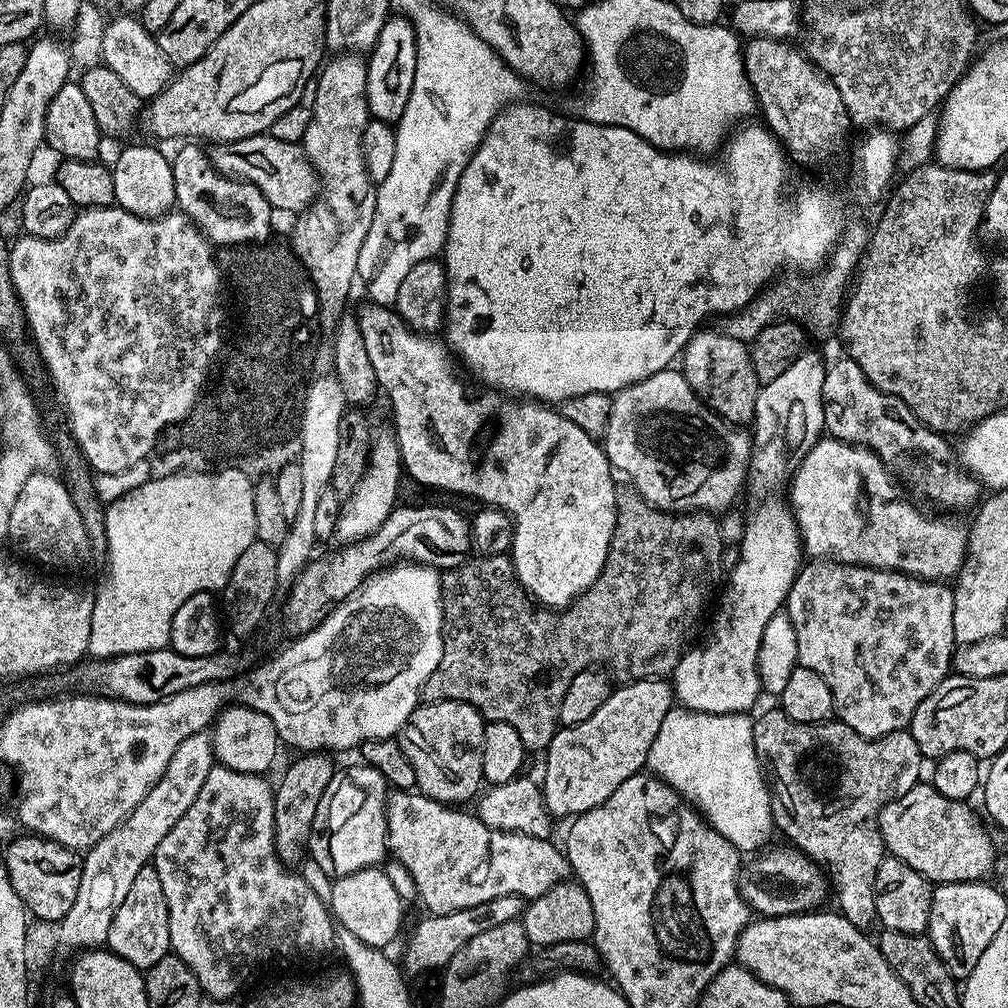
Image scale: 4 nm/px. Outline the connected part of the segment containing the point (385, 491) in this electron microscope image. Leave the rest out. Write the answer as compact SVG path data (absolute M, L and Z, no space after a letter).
M377 435L372 441L372 449L368 455L368 464L364 467L362 478L354 491L347 493L346 499L340 505L340 513L336 522L334 540L337 545L353 544L355 540L364 540L386 522L392 509L397 507L396 491L402 480L402 465L400 451L396 445L395 435Z

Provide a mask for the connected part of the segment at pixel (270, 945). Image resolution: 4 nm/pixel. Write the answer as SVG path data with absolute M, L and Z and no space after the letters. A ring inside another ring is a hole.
M214 766L194 798L194 806L174 822L170 834L156 847L154 867L166 894L171 951L198 978L201 993L214 1000L230 1000L252 968L275 956L312 956L334 944L334 917L329 905L278 858L274 846L274 788L255 772L235 772Z

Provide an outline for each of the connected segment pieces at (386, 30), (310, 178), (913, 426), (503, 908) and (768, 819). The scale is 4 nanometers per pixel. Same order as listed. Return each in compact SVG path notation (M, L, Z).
M389 15L388 21L382 26L382 34L378 34L378 42L372 47L366 63L366 98L371 119L381 120L387 124L395 125L402 118L402 110L406 110L406 102L410 102L410 90L414 90L414 66L418 62L416 49L416 35L414 26L402 15Z
M271 134L242 138L229 144L212 144L210 159L222 176L230 176L255 186L277 213L299 214L309 208L320 191L314 166L300 144L282 142Z
M847 358L829 363L824 370L822 382L822 402L824 403L824 427L827 435L833 440L841 440L847 444L859 444L861 448L868 448L876 453L886 466L894 467L898 464L904 466L906 476L904 482L920 496L925 496L932 504L937 504L937 509L948 514L960 514L963 508L971 509L981 499L982 488L975 476L969 476L959 463L952 464L948 459L953 459L954 452L948 449L948 444L943 435L920 423L918 417L896 396L878 390L868 381L866 374L856 362Z
M502 894L498 898L490 898L490 902L482 902L466 910L454 910L454 914L425 915L425 920L418 921L416 929L408 936L408 945L404 948L404 960L402 959L403 971L411 974L447 968L454 954L458 954L458 950L462 950L462 946L466 946L470 938L478 938L478 934L494 930L494 926L502 926L502 922L520 920L525 907L526 901L523 896Z
M674 706L668 711L666 718L662 718L662 726L658 726L658 738L654 738L654 746L650 746L647 762L651 775L665 780L708 821L708 825L718 830L718 834L729 840L741 854L759 853L774 833L772 796L764 781L765 769L762 767L761 757L756 754L752 722L753 717L746 712L706 714Z

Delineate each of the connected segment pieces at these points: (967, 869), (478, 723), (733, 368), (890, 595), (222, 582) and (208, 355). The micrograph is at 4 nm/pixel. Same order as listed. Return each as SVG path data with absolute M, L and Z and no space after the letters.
M931 783L915 784L910 790L906 790L906 794L891 800L879 814L880 833L884 839L885 849L902 862L906 862L910 870L918 870L918 874L931 880L933 885L971 880L987 881L996 867L998 855L994 836L984 829L985 821L983 819L980 821L968 807L969 805L963 800L951 800L938 794L938 790L933 788Z
M434 700L416 705L408 721L401 726L398 739L402 746L402 754L406 754L406 758L410 758L410 766L414 766L416 788L421 794L436 800L439 804L456 806L459 805L459 800L468 800L481 791L480 784L485 783L482 774L485 723L484 717L480 715L477 708L461 700Z
M700 330L688 341L682 353L682 371L690 390L712 412L730 424L748 426L756 419L756 395L761 383L756 379L752 355L745 341L729 336L727 331L704 332Z
M827 558L808 562L801 567L800 573L790 586L786 611L790 622L794 622L794 638L798 638L798 664L801 668L814 670L830 686L832 706L835 719L850 726L862 738L877 740L891 732L903 732L911 725L914 710L944 681L949 675L952 654L957 647L954 638L954 598L952 588L944 582L920 580L916 576L908 576L904 572L885 572L883 568L861 568L859 564L842 564Z
M224 466L221 472L216 472L213 476L208 474L190 474L188 472L172 472L169 476L157 475L151 478L144 485L137 489L130 490L125 496L109 503L104 509L104 529L106 530L106 542L108 550L106 561L108 560L108 581L104 584L104 589L98 592L92 611L92 621L90 622L90 642L88 643L88 656L92 658L107 658L110 656L121 656L122 654L142 654L167 648L170 645L170 626L174 622L174 614L186 598L190 598L199 592L219 593L228 585L230 574L234 570L234 562L256 541L256 527L254 526L254 480L248 472L241 474L231 466Z
M113 206L110 208L86 208L77 211L75 218L72 220L72 224L62 235L58 238L38 238L37 236L29 236L27 234L20 234L20 237L15 241L11 241L8 257L10 258L10 278L14 282L14 290L18 294L20 299L20 305L24 311L24 318L26 321L27 331L30 333L31 343L34 345L37 353L38 360L41 365L44 364L48 367L48 376L52 379L52 384L56 387L56 396L60 399L60 404L64 407L64 412L68 415L68 428L73 440L76 441L76 445L80 447L80 453L84 456L84 461L88 464L93 473L105 473L105 472L124 472L128 468L135 466L135 463L139 460L148 460L151 457L152 447L156 444L156 439L163 437L165 432L163 426L168 420L175 419L184 415L184 412L188 410L188 406L192 403L192 397L196 395L196 389L200 386L200 381L204 378L204 373L207 372L207 364L212 360L212 356L215 356L216 345L219 344L219 332L220 332L220 302L217 299L217 281L216 270L213 268L212 259L208 255L208 248L205 248L204 240L201 240L200 236L196 234L198 225L191 220L190 217L185 216L183 212L179 210L173 210L167 212L165 216L135 216L125 210L125 208L119 206Z

